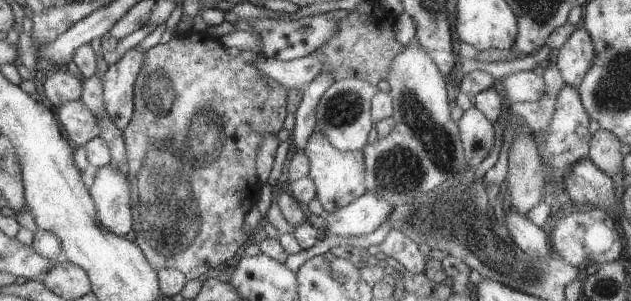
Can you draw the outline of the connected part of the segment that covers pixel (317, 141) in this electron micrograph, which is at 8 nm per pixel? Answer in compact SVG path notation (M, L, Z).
M314 128L302 152L309 160L308 176L315 186L315 198L319 200L326 214L349 205L366 192L364 159L361 150L339 151L327 141L327 137L319 129Z

